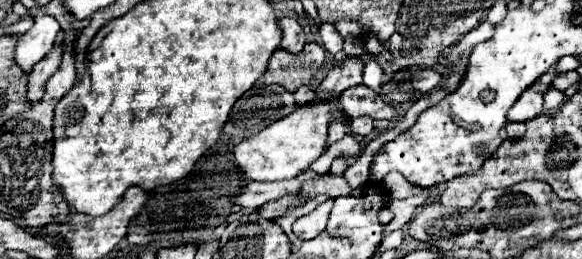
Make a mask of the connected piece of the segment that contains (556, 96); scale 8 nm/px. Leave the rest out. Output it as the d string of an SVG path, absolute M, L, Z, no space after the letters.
M550 89L550 91L544 95L544 113L552 113L552 111L556 111L556 109L560 107L562 99L564 99L564 93L562 93L562 91L558 91L558 89Z

